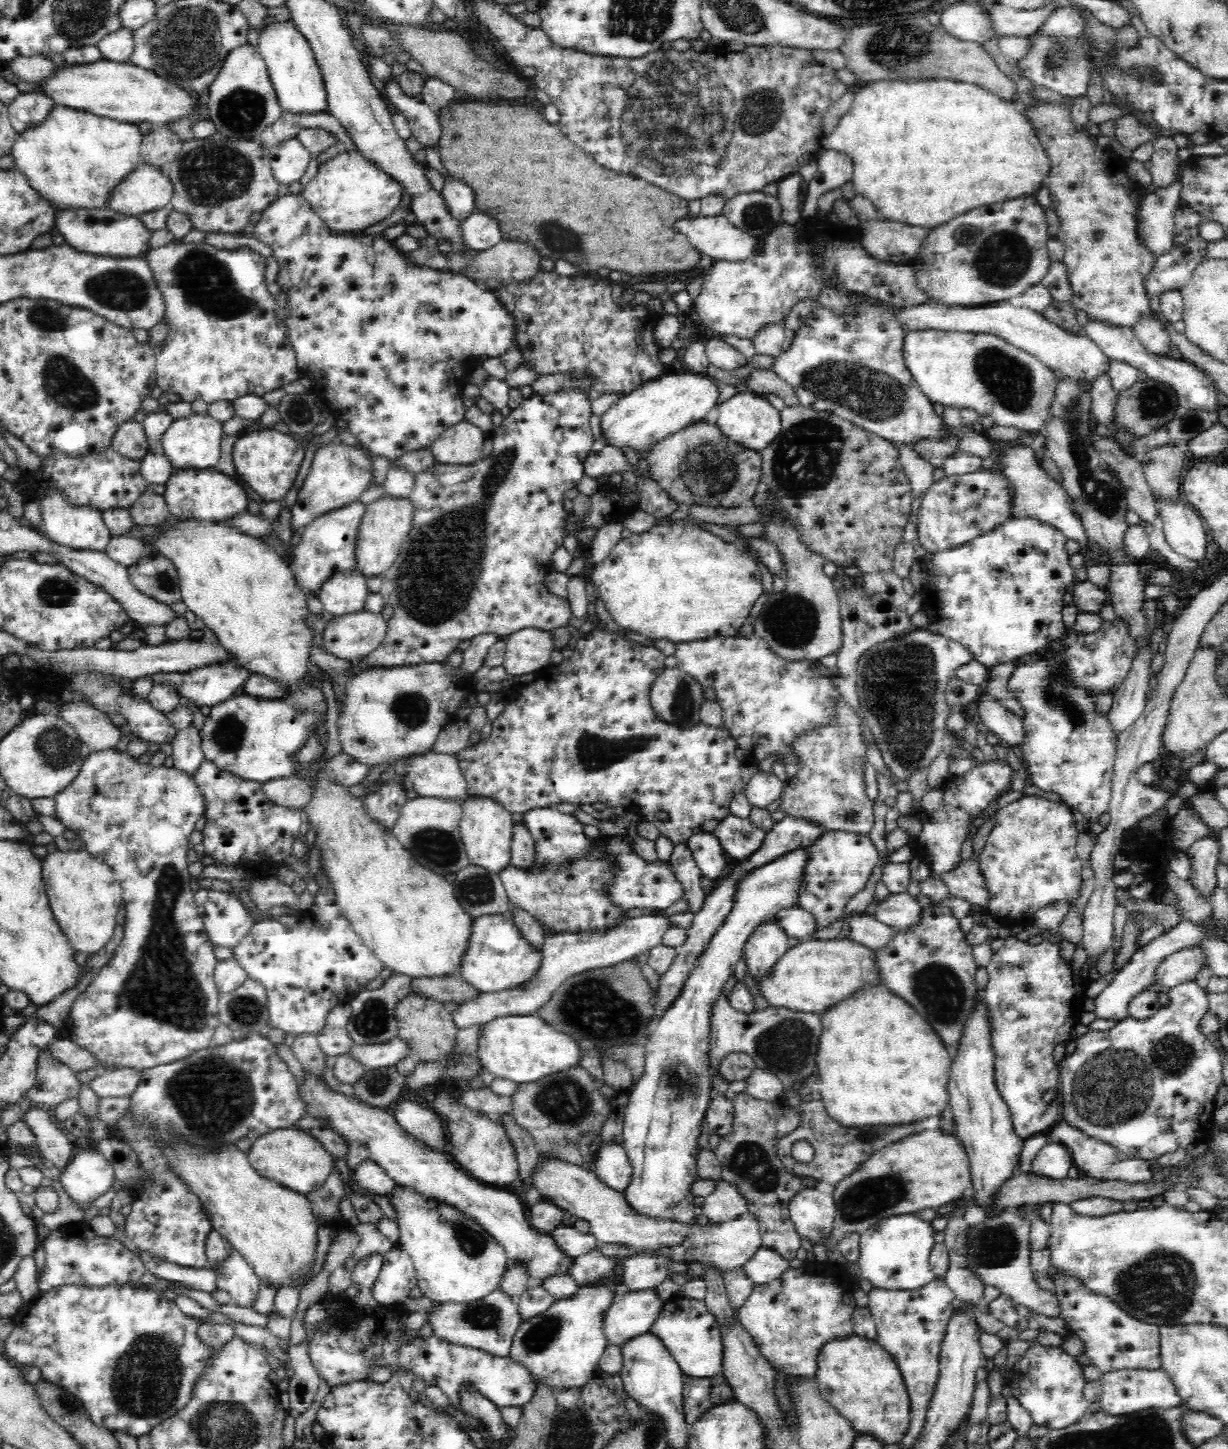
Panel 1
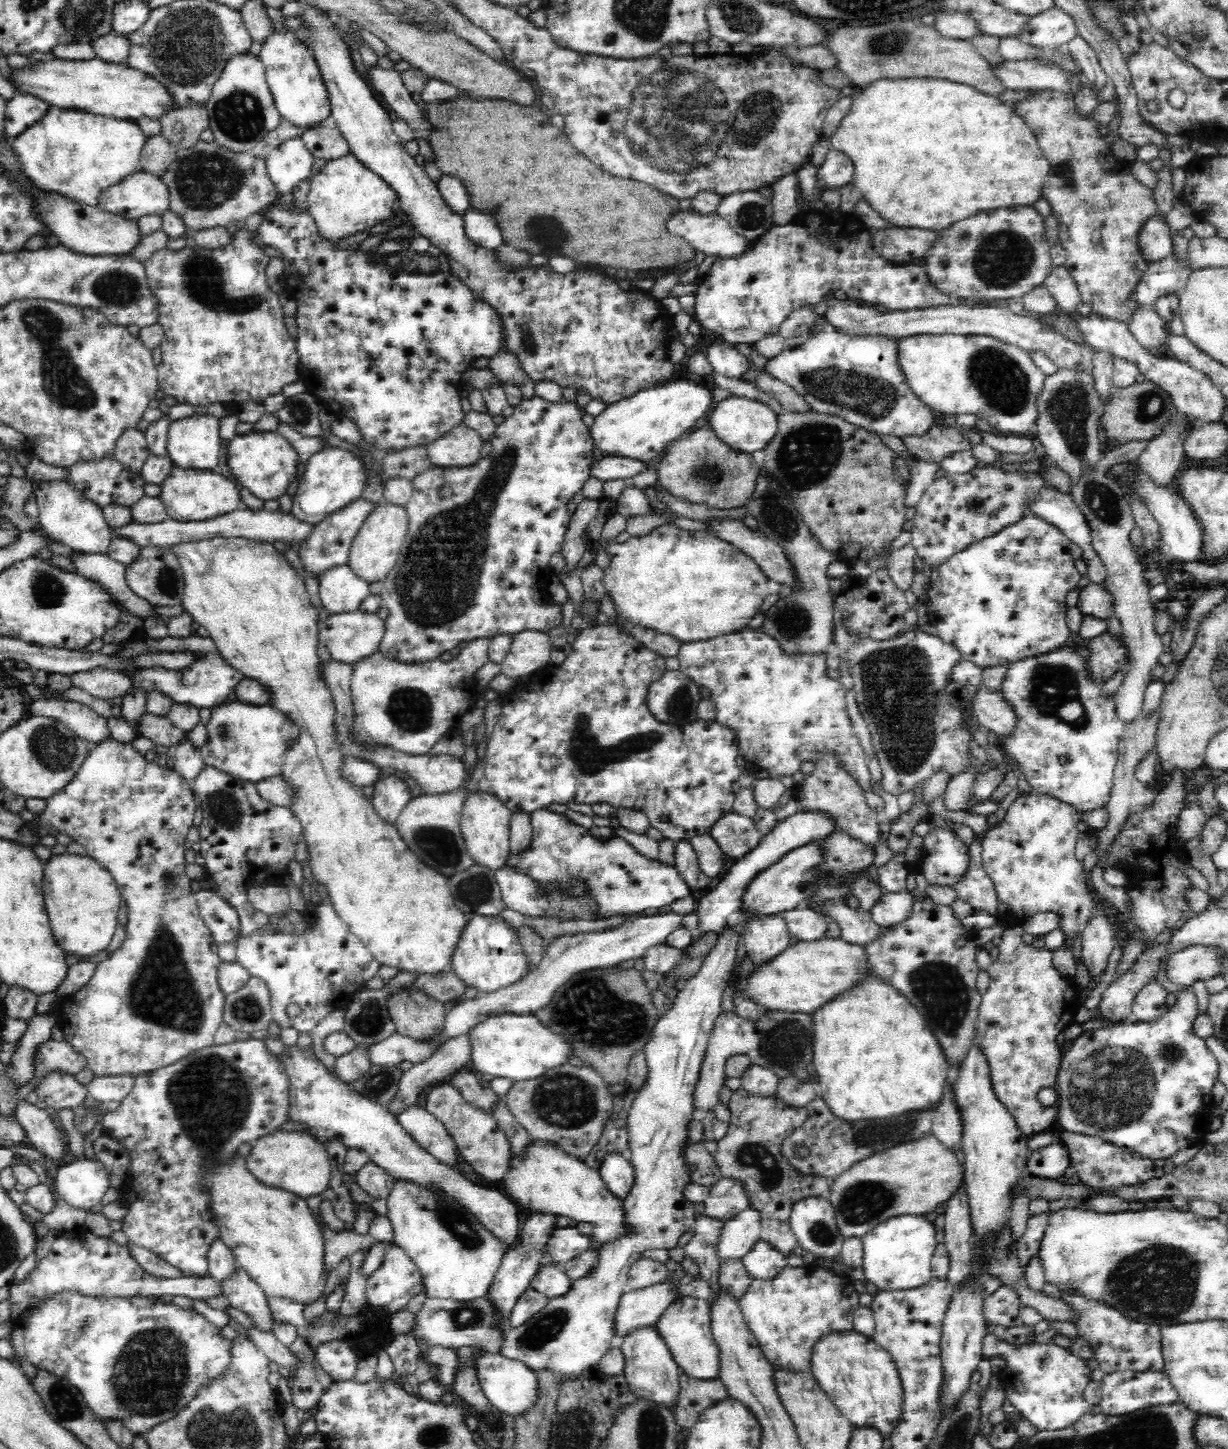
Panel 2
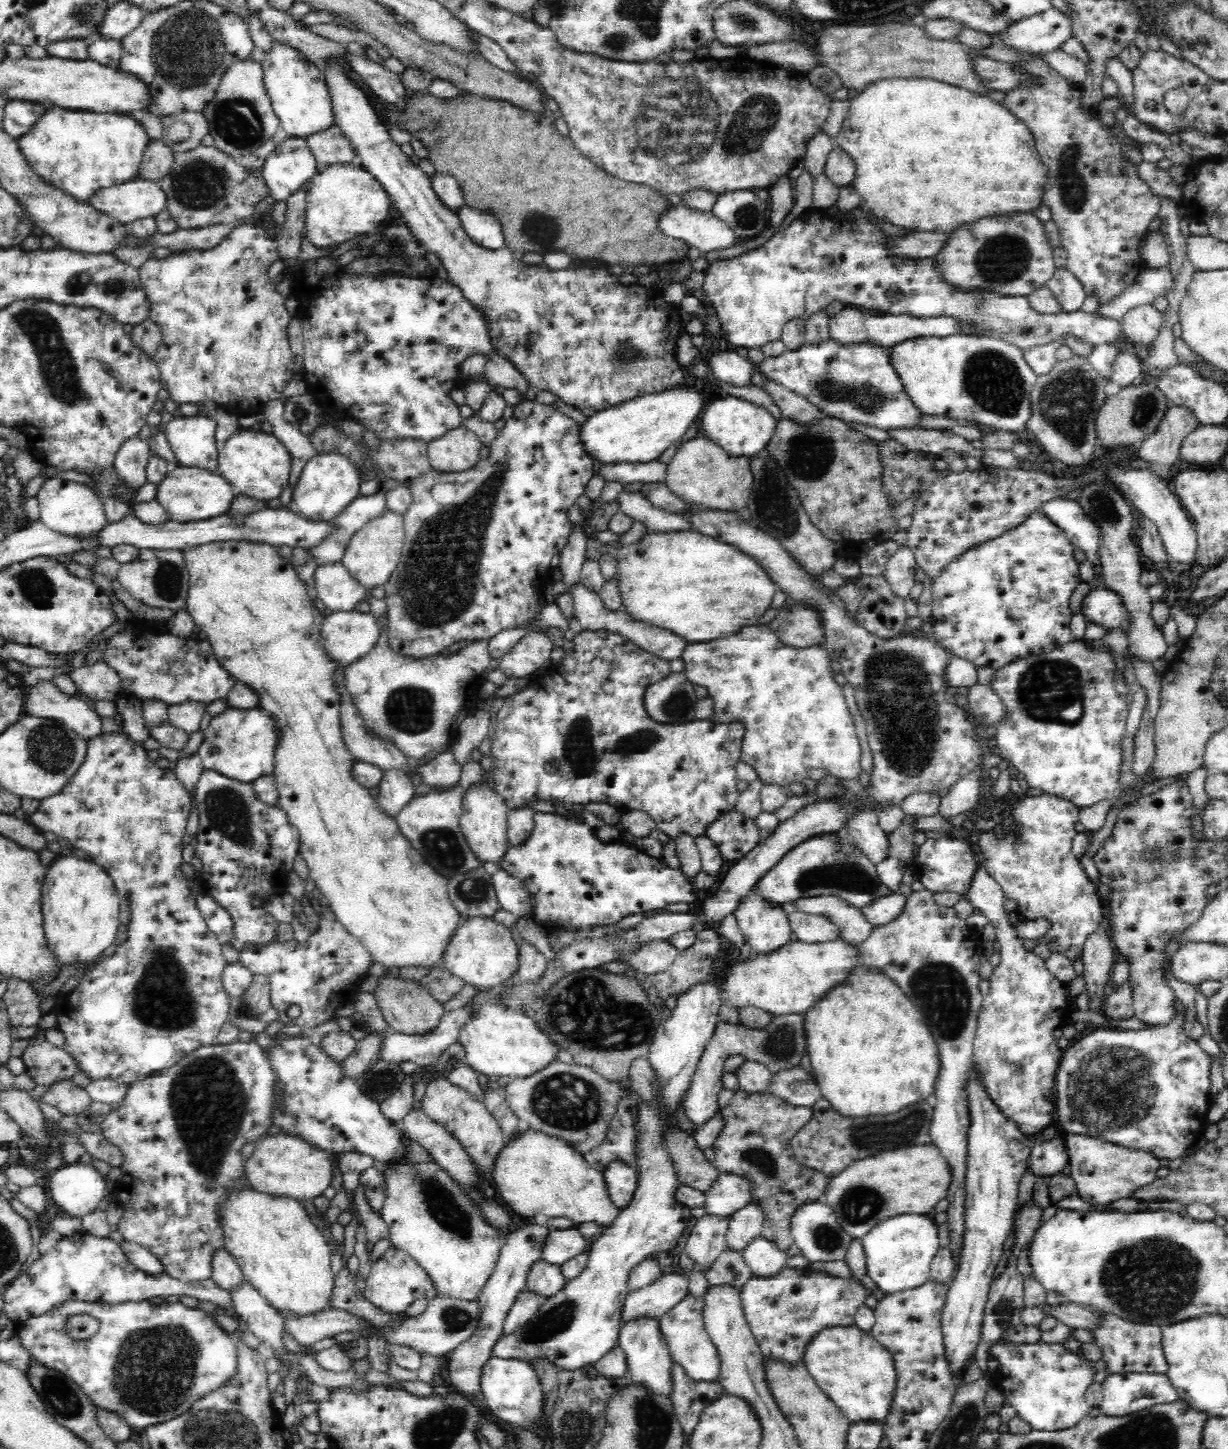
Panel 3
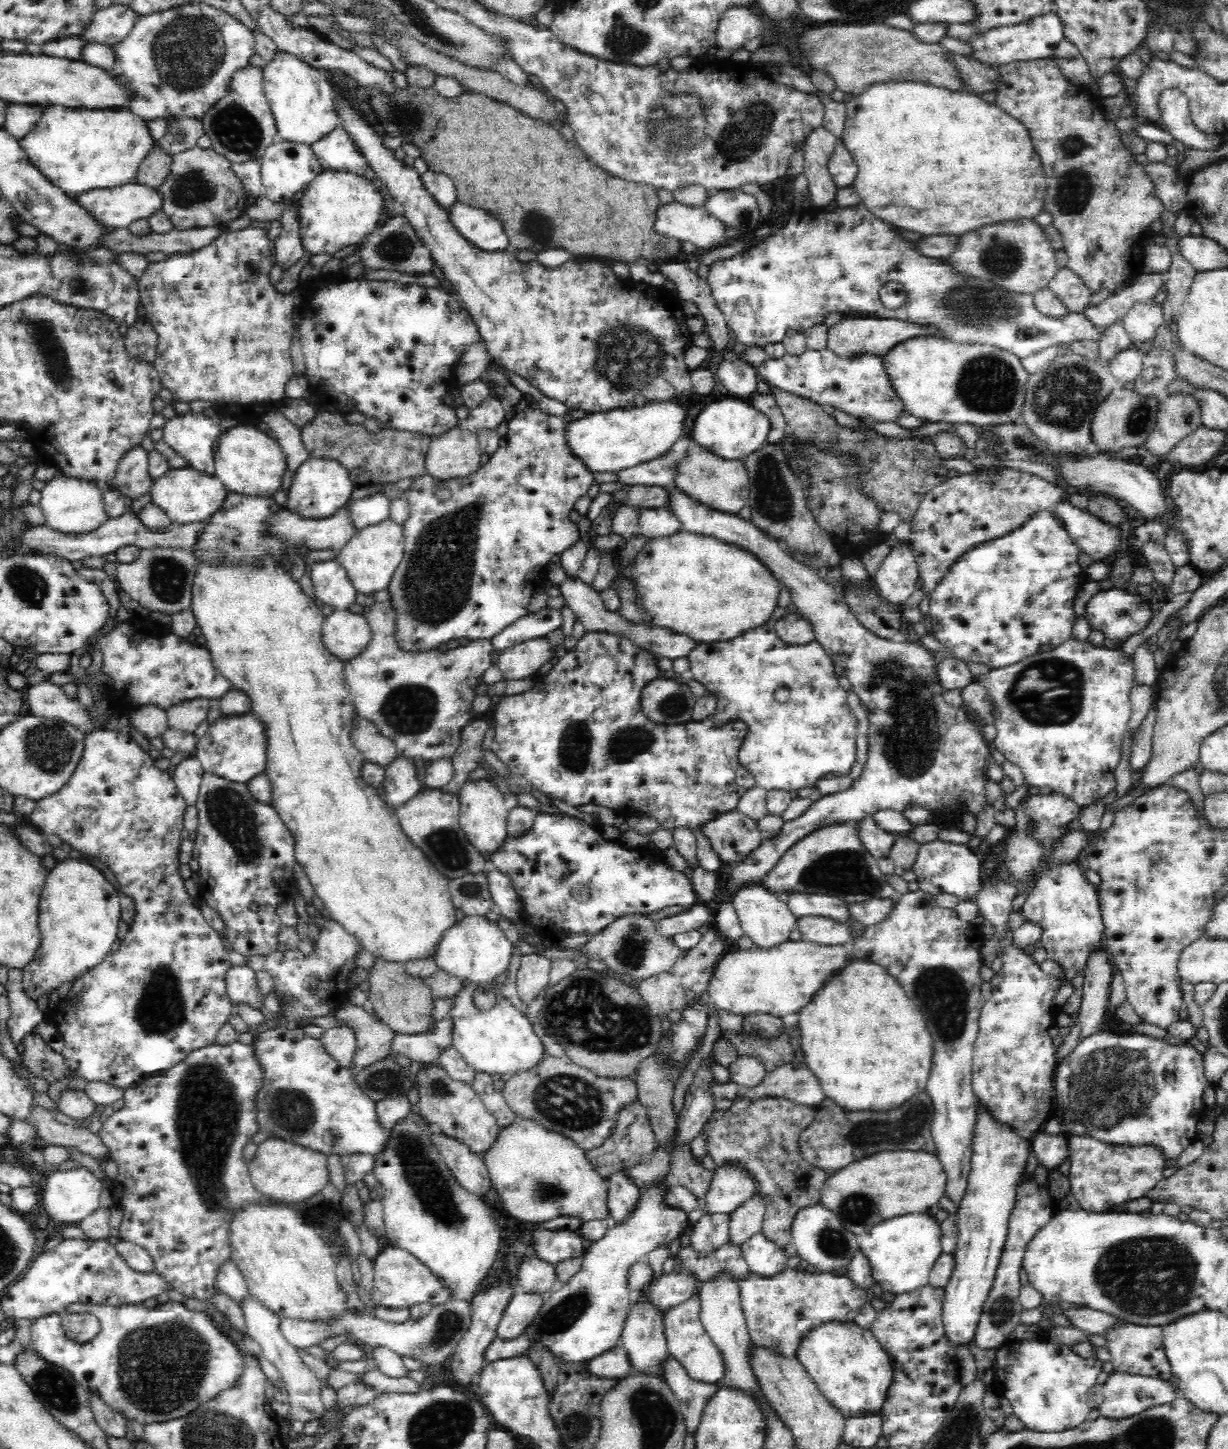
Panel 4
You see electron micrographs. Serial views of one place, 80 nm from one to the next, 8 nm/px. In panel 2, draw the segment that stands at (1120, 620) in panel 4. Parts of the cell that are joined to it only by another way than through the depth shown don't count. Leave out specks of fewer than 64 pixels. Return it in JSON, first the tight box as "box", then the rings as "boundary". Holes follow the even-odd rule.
{"box":[1077,583,1117,621],"boundary":[[[1090,583],[1081,588],[1077,607],[1084,616],[1108,621],[1117,618],[1113,607],[1113,598],[1110,592],[1099,583]]]}

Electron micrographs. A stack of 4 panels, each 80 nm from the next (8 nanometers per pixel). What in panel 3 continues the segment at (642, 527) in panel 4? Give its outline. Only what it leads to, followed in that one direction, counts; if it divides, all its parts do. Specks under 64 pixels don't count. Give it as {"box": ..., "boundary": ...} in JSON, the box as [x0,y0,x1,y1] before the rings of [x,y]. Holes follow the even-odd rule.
{"box":[617,491,690,535],"boundary":[[[621,491],[617,501],[621,512],[644,525],[648,535],[690,530],[690,523],[686,521],[686,517],[652,506],[640,491]]]}

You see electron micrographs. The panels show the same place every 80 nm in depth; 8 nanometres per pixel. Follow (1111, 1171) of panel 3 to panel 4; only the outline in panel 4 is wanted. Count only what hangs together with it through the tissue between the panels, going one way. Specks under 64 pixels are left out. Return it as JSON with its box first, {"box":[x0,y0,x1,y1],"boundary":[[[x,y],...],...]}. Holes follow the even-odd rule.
{"box":[1067,1135,1167,1212],"boundary":[[[1067,1135],[1069,1146],[1069,1157],[1071,1162],[1071,1169],[1069,1171],[1069,1182],[1071,1193],[1077,1200],[1078,1208],[1088,1212],[1112,1212],[1120,1210],[1123,1204],[1136,1199],[1142,1198],[1148,1191],[1158,1184],[1158,1181],[1163,1177],[1162,1172],[1166,1168],[1164,1163],[1167,1158],[1165,1154],[1154,1147],[1152,1144],[1138,1144],[1138,1146],[1125,1146],[1121,1144],[1108,1144],[1101,1140],[1096,1140],[1091,1136],[1072,1136]],[[1108,1172],[1118,1174],[1119,1182],[1116,1184],[1106,1183],[1104,1176]]]}

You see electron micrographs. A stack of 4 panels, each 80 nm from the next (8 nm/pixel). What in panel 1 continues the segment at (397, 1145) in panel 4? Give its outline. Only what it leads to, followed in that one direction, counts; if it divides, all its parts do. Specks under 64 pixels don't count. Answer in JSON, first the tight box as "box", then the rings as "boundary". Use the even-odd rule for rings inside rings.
{"box":[389,1185,507,1303],"boundary":[[[396,1185],[389,1198],[396,1214],[394,1222],[400,1233],[396,1245],[412,1260],[418,1276],[417,1283],[424,1297],[436,1303],[468,1303],[497,1290],[507,1268],[507,1257],[503,1247],[473,1218],[449,1204],[421,1195],[407,1185]]]}

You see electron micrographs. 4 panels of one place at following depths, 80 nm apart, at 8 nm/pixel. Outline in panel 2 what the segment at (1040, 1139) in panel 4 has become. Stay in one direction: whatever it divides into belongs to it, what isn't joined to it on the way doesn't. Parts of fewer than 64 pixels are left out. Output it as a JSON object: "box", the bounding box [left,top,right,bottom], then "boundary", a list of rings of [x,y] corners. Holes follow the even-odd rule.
{"box":[1027,1139,1070,1179],"boundary":[[[1056,1139],[1038,1150],[1032,1150],[1027,1158],[1028,1174],[1042,1179],[1055,1179],[1064,1175],[1070,1165],[1070,1155],[1064,1143]]]}

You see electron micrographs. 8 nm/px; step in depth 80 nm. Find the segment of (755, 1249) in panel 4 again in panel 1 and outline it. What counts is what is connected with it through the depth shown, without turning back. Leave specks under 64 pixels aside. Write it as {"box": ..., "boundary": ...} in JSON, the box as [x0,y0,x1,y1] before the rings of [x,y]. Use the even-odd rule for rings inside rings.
{"box":[743,1245,789,1284],"boundary":[[[761,1245],[743,1265],[744,1272],[753,1284],[768,1284],[776,1280],[789,1268],[789,1262],[770,1248]]]}

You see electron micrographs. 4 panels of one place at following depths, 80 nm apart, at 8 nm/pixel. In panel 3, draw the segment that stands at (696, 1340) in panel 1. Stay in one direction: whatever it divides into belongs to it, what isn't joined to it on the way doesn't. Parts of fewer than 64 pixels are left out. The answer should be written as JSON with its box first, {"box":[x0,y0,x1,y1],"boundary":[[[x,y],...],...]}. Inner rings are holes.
{"box":[659,1295,721,1383],"boundary":[[[690,1295],[659,1318],[660,1330],[666,1339],[671,1359],[680,1364],[686,1375],[696,1383],[718,1381],[721,1368],[717,1348],[704,1328],[703,1305],[702,1297]]]}

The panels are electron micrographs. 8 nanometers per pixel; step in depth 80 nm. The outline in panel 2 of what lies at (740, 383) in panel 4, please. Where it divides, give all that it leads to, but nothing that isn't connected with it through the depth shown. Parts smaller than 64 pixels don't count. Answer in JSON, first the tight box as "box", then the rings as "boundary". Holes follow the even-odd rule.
{"box":[706,343,751,381],"boundary":[[[727,343],[708,346],[706,358],[714,373],[736,381],[744,381],[743,376],[751,367],[749,357],[740,354]]]}

